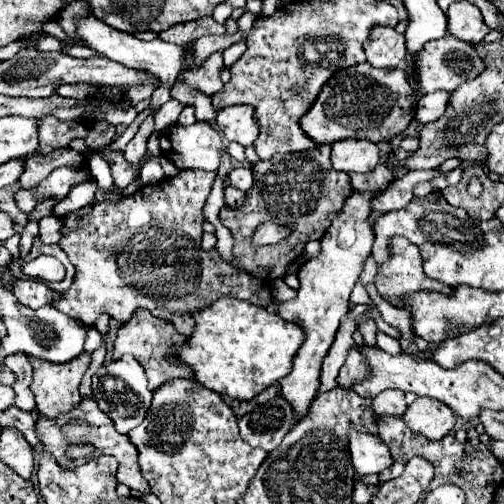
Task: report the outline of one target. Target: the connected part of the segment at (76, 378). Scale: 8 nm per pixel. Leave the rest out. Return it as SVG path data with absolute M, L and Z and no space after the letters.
M81 352L75 360L69 360L67 364L47 364L45 360L39 360L39 358L29 358L29 362L33 366L31 392L35 394L39 414L43 414L47 418L55 418L55 416L67 412L67 410L71 410L73 406L79 404L79 400L81 400L79 384L81 384L81 378L91 364L89 352Z

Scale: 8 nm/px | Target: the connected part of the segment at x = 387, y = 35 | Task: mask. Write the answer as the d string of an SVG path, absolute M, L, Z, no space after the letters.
M373 28L365 42L367 62L375 68L395 68L403 64L405 40L393 28Z

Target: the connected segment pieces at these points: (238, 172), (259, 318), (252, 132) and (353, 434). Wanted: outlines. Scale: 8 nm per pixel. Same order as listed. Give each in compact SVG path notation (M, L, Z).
M233 168L229 172L229 184L247 192L251 186L253 186L253 174L251 174L251 168Z
M223 296L211 306L195 310L193 318L195 330L191 338L177 348L179 360L193 368L195 380L201 386L235 400L251 400L287 376L295 352L305 340L299 324L287 322L277 312L233 296Z
M229 106L219 110L215 124L227 140L235 140L243 146L253 146L259 134L259 126L255 124L253 114L255 110L251 106Z
M351 430L347 438L349 438L351 462L357 476L379 474L381 470L391 466L389 448L387 444L383 444L383 440L379 440L379 436Z

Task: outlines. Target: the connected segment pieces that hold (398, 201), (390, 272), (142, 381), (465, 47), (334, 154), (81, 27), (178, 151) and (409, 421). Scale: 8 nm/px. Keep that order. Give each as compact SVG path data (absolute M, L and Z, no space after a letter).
M439 168L405 172L401 178L395 180L395 184L391 184L389 190L385 190L385 196L379 196L379 200L375 200L373 212L381 212L383 214L383 212L391 212L391 210L403 208L413 198L413 188L417 184L421 184L421 182L431 182L437 174L439 174Z
M395 236L391 240L391 260L387 266L379 268L375 276L377 292L393 306L403 308L403 298L413 292L441 292L453 294L449 286L431 280L423 272L423 258L415 244L409 244L407 238Z
M123 356L119 360L105 362L93 374L91 390L93 390L93 398L99 404L99 408L113 420L117 432L121 432L121 434L127 434L145 418L145 414L151 406L151 398L153 398L151 390L147 388L147 376L145 376L141 364L133 356Z
M451 34L439 38L439 40L431 40L425 44L423 54L419 54L417 60L417 72L419 72L419 86L423 92L435 92L435 90L445 90L445 92L453 92L461 82L473 80L475 76L479 76L479 72L485 70L483 60L477 56L475 48L467 42L455 40Z
M337 140L331 144L331 162L341 172L369 172L379 162L379 148L369 140Z
M85 16L75 20L77 26L77 36L79 40L89 46L91 50L95 50L99 56L105 56L109 60L115 60L119 64L125 64L127 68L137 68L137 70L145 70L155 74L161 82L175 82L177 74L183 70L183 56L185 56L185 46L177 46L177 44L169 44L163 40L139 40L133 34L127 32L119 32L107 24L103 24L101 20L95 20L95 16Z
M195 122L191 126L167 126L159 132L159 144L163 156L169 158L179 170L217 170L219 156L225 152L221 134L207 122Z
M417 398L411 406L407 406L403 420L407 428L417 434L423 434L429 440L441 440L451 432L457 422L457 416L445 404L439 404L431 398Z

